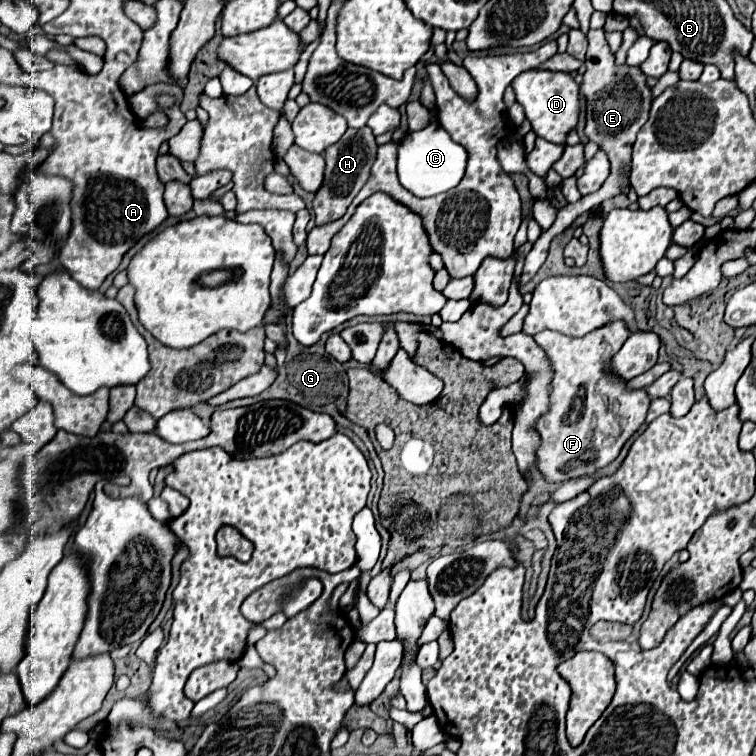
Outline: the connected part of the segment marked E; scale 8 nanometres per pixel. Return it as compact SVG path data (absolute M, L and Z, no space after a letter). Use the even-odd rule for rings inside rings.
M591 30L587 34L589 38L589 48L587 48L587 60L585 60L585 74L583 74L583 84L579 86L581 94L587 98L587 124L585 124L585 136L595 142L601 150L607 152L609 162L611 162L611 174L609 180L603 182L603 186L593 192L583 196L579 202L575 204L567 204L557 212L557 218L553 222L553 226L549 230L545 230L539 240L533 244L531 252L525 258L525 266L523 266L523 274L521 274L521 286L525 286L535 274L537 270L543 266L545 258L547 258L547 250L549 250L549 242L561 234L579 214L583 214L589 208L601 206L603 200L613 198L617 194L621 194L621 178L629 180L629 164L631 164L631 154L633 154L633 142L637 138L637 132L641 130L641 126L649 120L649 110L653 104L653 94L651 88L647 86L647 76L643 74L641 66L629 66L629 64L615 64L615 54L611 52L607 40L605 40L605 32L603 30Z

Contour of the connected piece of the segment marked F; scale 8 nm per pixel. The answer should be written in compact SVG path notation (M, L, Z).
M609 322L609 326L601 326L581 338L563 336L553 330L543 330L535 334L535 342L547 352L547 356L553 360L555 376L553 376L553 392L551 392L551 412L543 416L537 422L537 430L541 434L541 446L537 450L539 458L539 472L549 482L561 482L585 474L593 474L595 470L611 464L617 456L623 444L629 440L629 436L645 422L645 416L649 412L649 396L647 390L633 390L627 386L627 382L621 382L621 378L613 378L613 374L605 374L605 366L613 360L613 354L621 350L625 344L625 338L629 338L629 328L625 322Z

